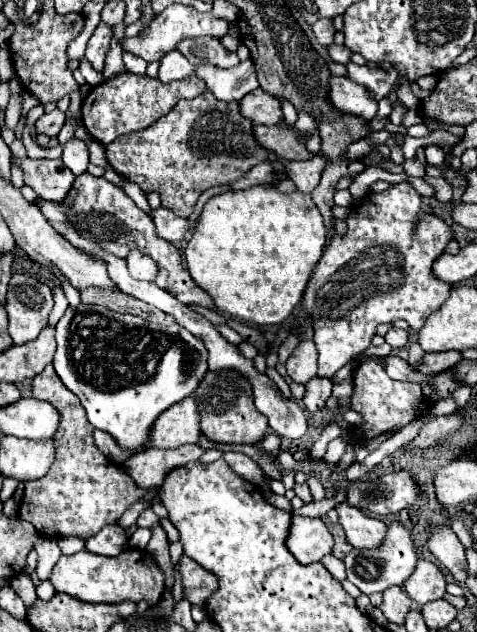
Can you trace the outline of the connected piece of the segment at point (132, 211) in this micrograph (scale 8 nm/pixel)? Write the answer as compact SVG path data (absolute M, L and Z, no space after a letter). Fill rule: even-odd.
M82 173L76 177L64 203L50 203L50 201L40 199L38 209L48 219L48 223L62 237L66 237L76 249L82 249L82 251L104 249L104 251L112 251L118 257L126 257L132 249L138 249L158 263L158 269L160 269L158 277L156 277L158 287L172 293L178 301L182 301L186 305L196 303L196 305L208 307L212 311L216 309L210 295L206 291L202 291L192 281L188 269L182 267L182 257L180 257L178 249L172 243L156 237L152 217L146 215L142 209L138 209L136 203L120 187L112 185L104 177L94 177L90 173Z

